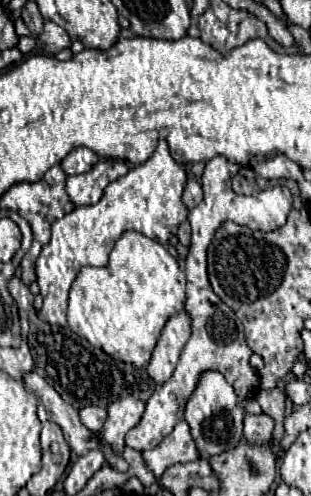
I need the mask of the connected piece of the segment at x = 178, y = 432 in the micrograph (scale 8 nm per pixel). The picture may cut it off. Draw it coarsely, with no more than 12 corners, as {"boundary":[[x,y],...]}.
{"boundary":[[178,422],[154,450],[142,452],[160,476],[200,458],[190,426]]}

